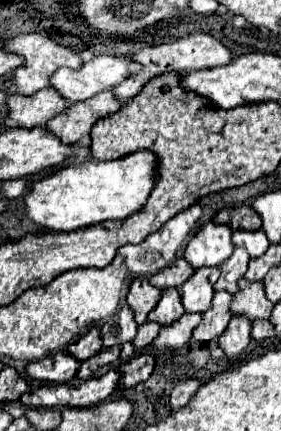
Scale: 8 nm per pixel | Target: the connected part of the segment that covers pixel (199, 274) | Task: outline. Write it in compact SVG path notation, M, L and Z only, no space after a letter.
M219 267L195 269L193 277L181 287L181 301L187 313L205 313L211 307L213 285L221 274Z

